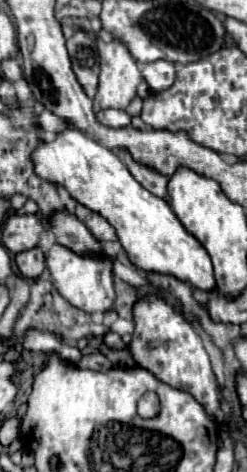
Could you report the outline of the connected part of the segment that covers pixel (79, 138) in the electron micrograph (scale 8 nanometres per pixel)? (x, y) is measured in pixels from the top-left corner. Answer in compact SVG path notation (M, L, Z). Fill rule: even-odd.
M78 129L56 133L54 141L42 141L34 149L34 173L62 185L80 205L100 213L116 229L130 261L144 271L168 273L180 281L190 281L198 289L212 289L212 263L204 247L182 227L170 205L144 189L120 157L96 143Z

